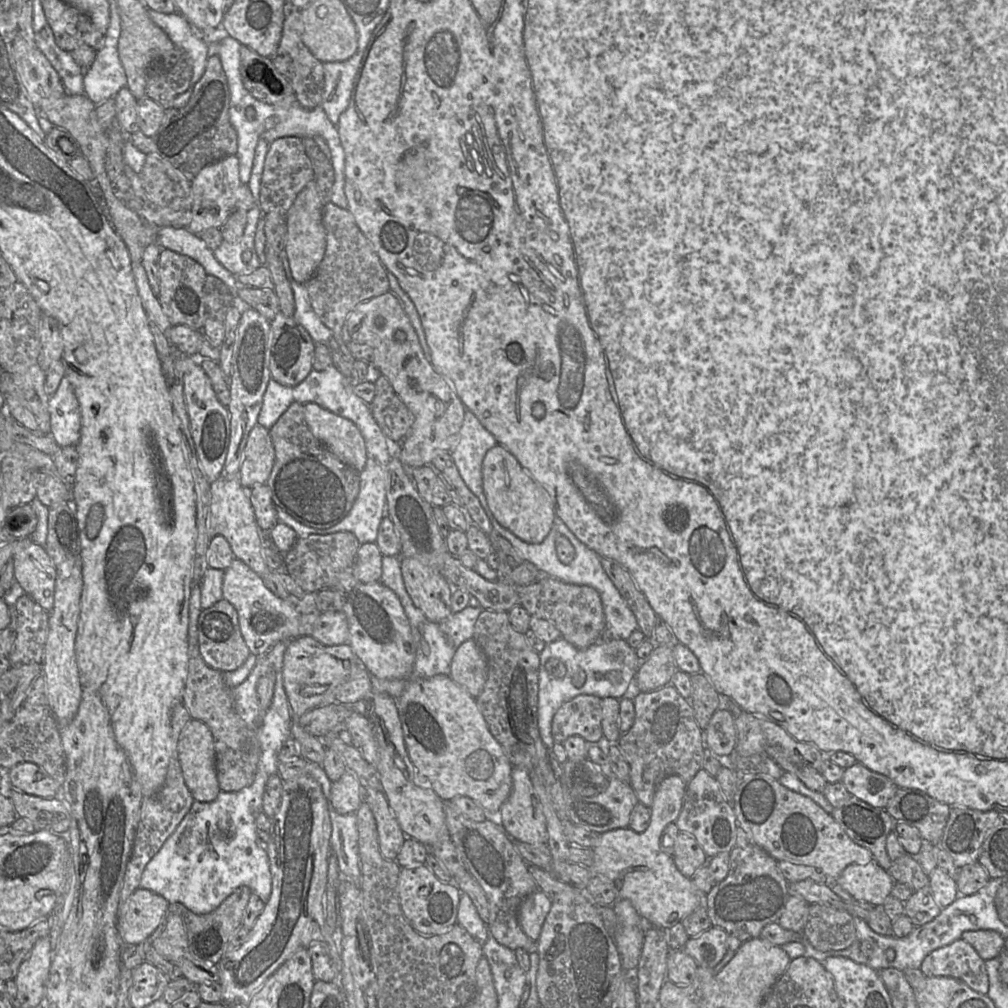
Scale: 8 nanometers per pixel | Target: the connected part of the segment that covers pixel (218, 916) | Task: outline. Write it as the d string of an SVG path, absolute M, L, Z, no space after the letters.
M238 887L214 911L196 914L178 902L170 902L162 925L142 943L144 960L156 966L170 980L185 978L195 984L218 983L217 965L227 951L228 943L243 925L243 914L251 890Z

